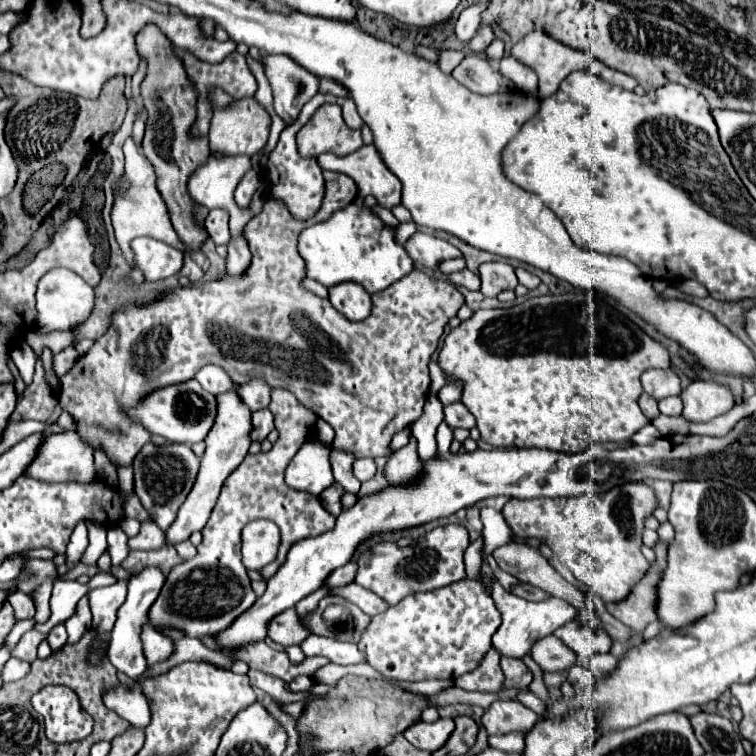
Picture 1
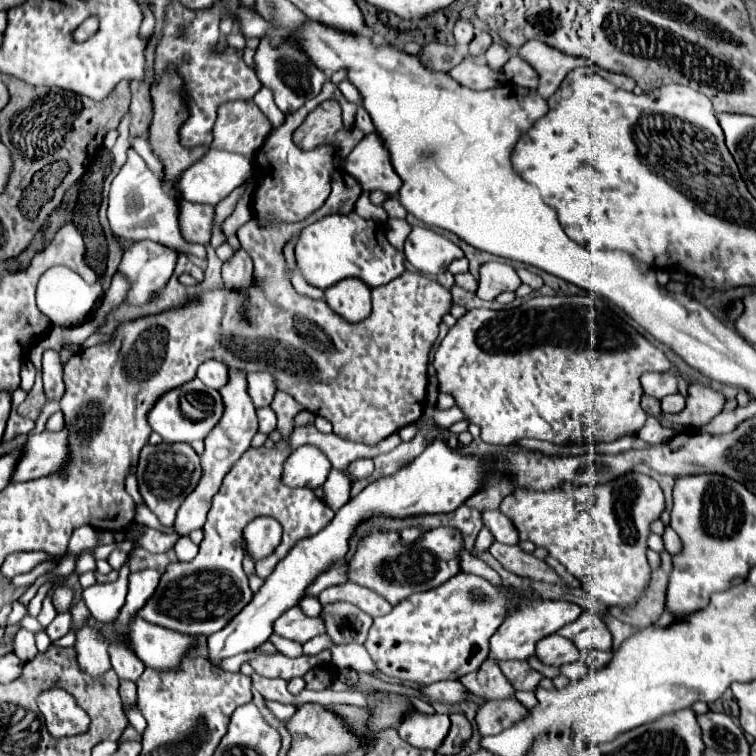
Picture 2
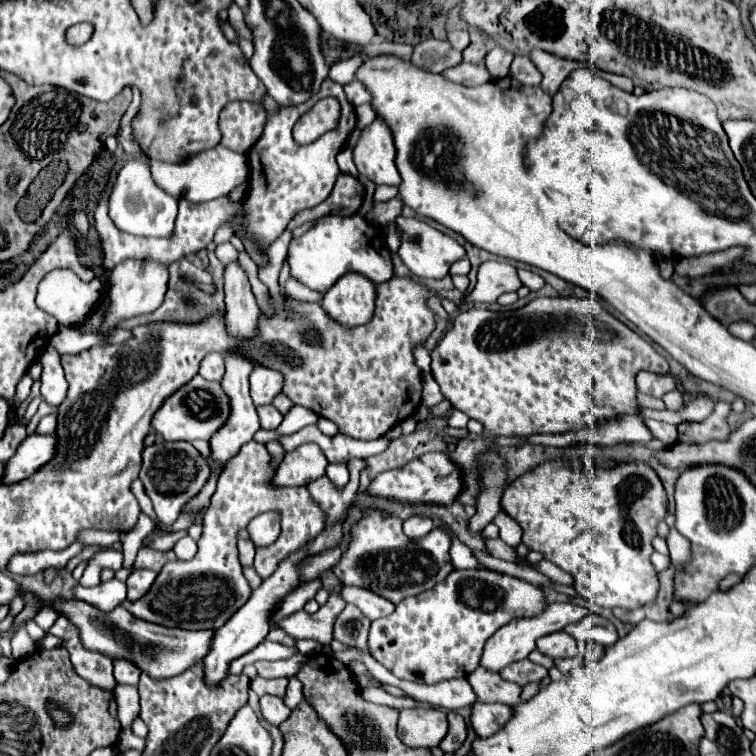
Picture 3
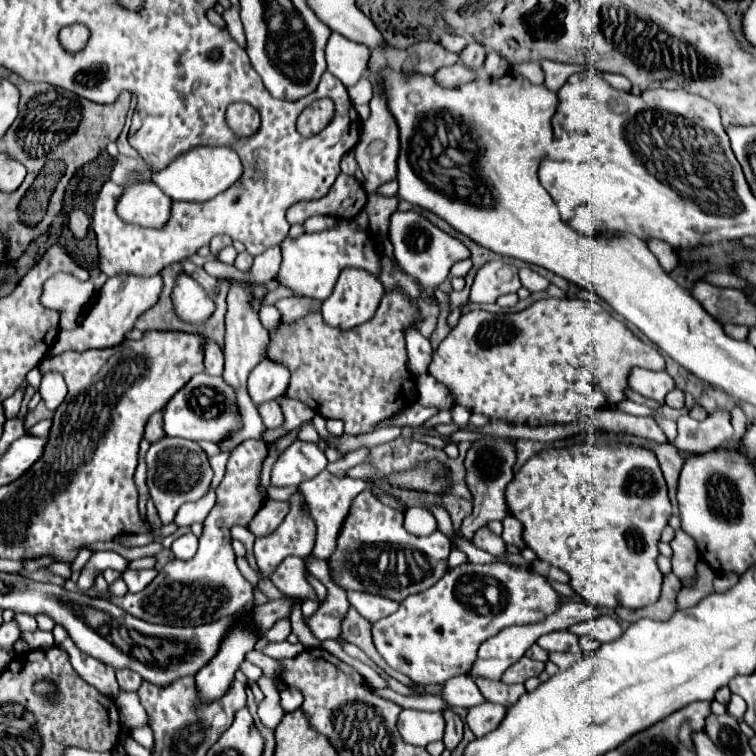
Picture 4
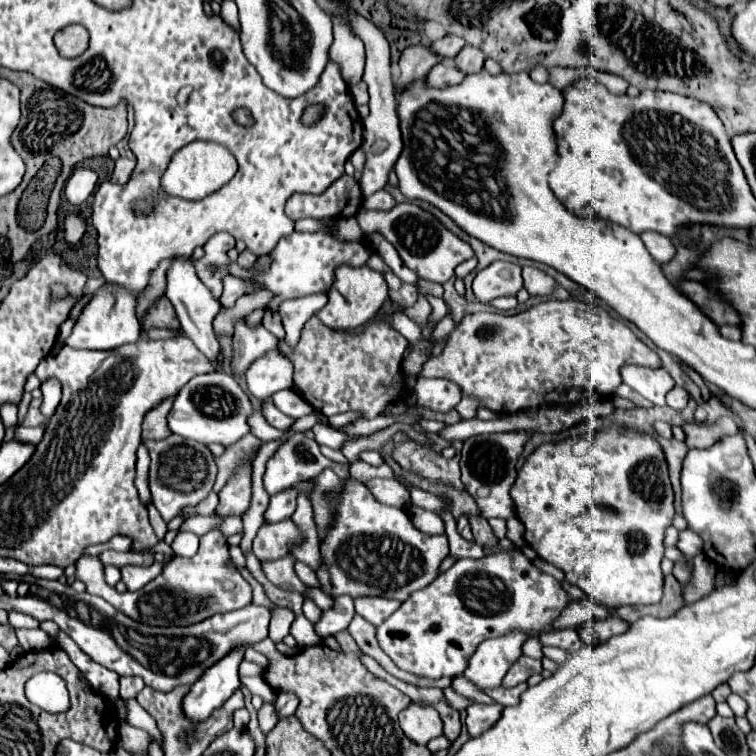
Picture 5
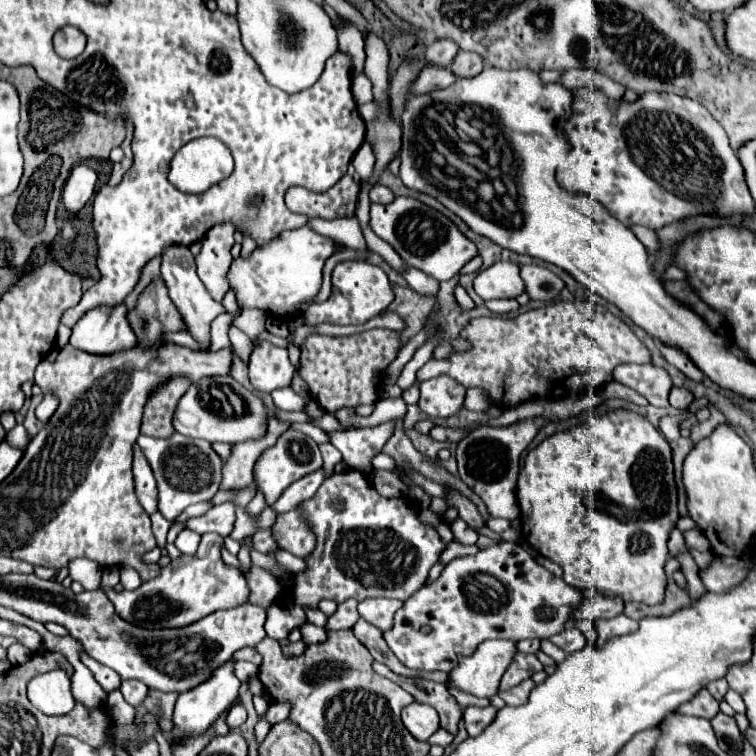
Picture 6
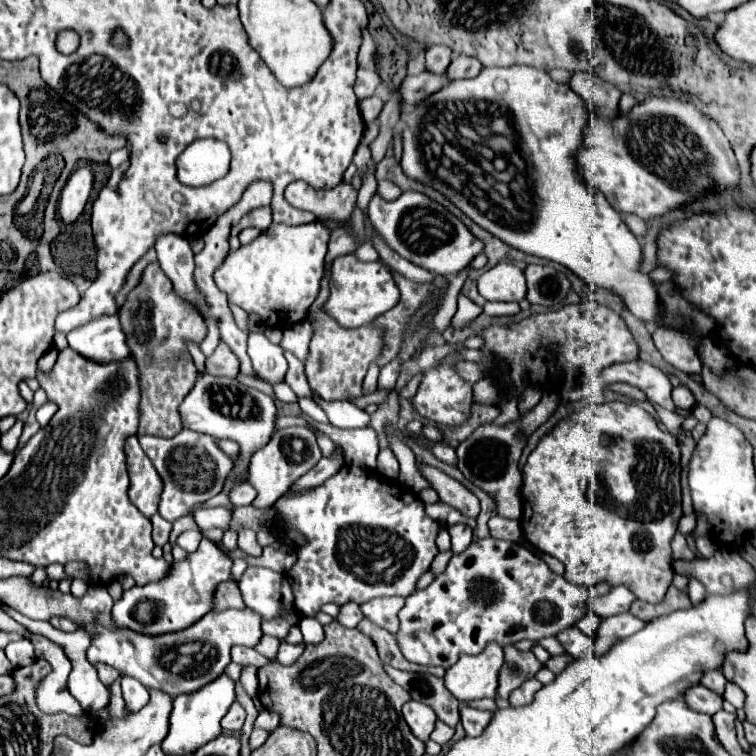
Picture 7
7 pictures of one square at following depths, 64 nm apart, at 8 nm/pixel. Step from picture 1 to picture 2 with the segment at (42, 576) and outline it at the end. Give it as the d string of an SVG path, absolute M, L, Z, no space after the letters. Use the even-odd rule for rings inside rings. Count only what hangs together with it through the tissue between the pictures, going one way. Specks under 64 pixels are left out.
M44 598L44 602L42 602L42 612L38 614L38 622L42 624L42 628L48 628L50 622L52 622L56 616L58 616L58 612L56 612L52 600L50 600L50 598Z

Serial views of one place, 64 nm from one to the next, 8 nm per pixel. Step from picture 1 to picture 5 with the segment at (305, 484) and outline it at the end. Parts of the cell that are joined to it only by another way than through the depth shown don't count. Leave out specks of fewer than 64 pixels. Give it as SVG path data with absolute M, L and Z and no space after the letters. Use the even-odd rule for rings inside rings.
M294 434L290 436L284 444L280 444L280 448L274 452L274 456L266 462L266 472L264 472L264 488L270 496L302 482L302 480L310 480L310 478L316 478L324 468L333 467L333 470L340 478L348 478L349 464L336 464L330 462L328 458L322 456L320 452L320 446L316 444L316 440L308 438L306 434Z

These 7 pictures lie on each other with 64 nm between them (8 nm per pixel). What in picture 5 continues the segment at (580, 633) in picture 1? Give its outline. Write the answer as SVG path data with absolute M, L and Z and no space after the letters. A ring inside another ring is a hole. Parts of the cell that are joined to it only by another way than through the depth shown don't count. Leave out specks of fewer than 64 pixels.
M610 616L610 618L604 618L604 620L592 620L592 622L588 622L588 626L592 626L596 630L600 642L606 642L610 636L626 632L626 628L630 624L626 620L622 620L620 616Z

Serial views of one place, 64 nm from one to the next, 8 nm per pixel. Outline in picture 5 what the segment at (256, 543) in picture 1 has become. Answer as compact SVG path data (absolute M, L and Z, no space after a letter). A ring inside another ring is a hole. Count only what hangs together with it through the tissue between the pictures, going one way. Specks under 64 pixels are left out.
M304 480L302 484L294 484L294 488L288 488L276 496L270 498L270 506L264 514L266 522L280 522L280 520L286 520L292 516L292 512L296 510L296 500L298 500L298 494L304 492L306 496L312 494L316 482L314 480Z

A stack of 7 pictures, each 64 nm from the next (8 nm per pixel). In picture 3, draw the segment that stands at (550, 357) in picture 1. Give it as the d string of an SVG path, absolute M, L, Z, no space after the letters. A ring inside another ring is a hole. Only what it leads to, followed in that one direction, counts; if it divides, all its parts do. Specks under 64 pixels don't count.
M574 296L536 298L516 312L514 310L512 312L490 312L490 310L482 310L482 308L472 308L472 310L460 312L454 318L454 326L446 332L446 336L440 340L440 344L432 350L432 376L440 384L444 396L452 402L454 408L466 412L470 418L480 420L484 424L486 432L496 434L496 436L522 436L522 434L534 434L534 432L566 432L566 430L580 430L584 426L594 428L604 418L612 418L616 414L636 414L640 406L636 402L634 376L640 370L668 372L668 362L644 338L640 338L626 324L622 324L618 318L608 314L600 302L590 300L590 298L574 298Z

